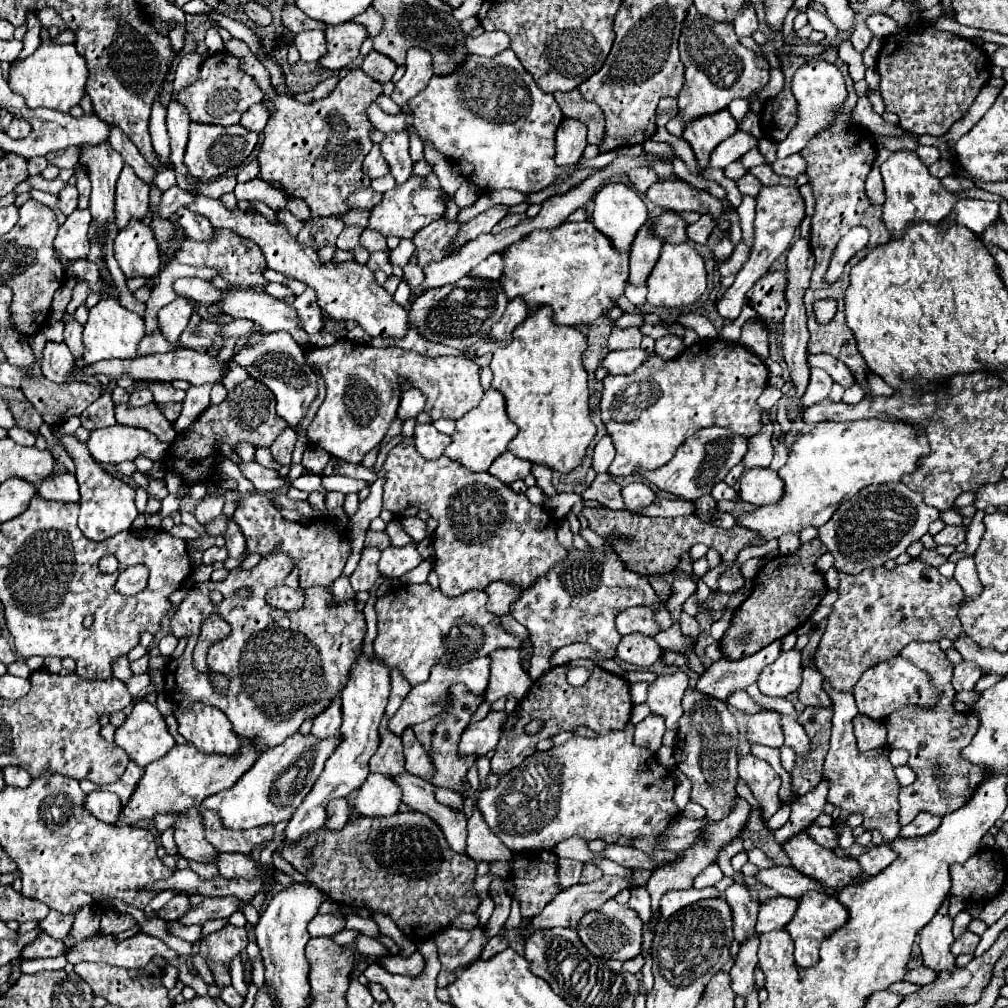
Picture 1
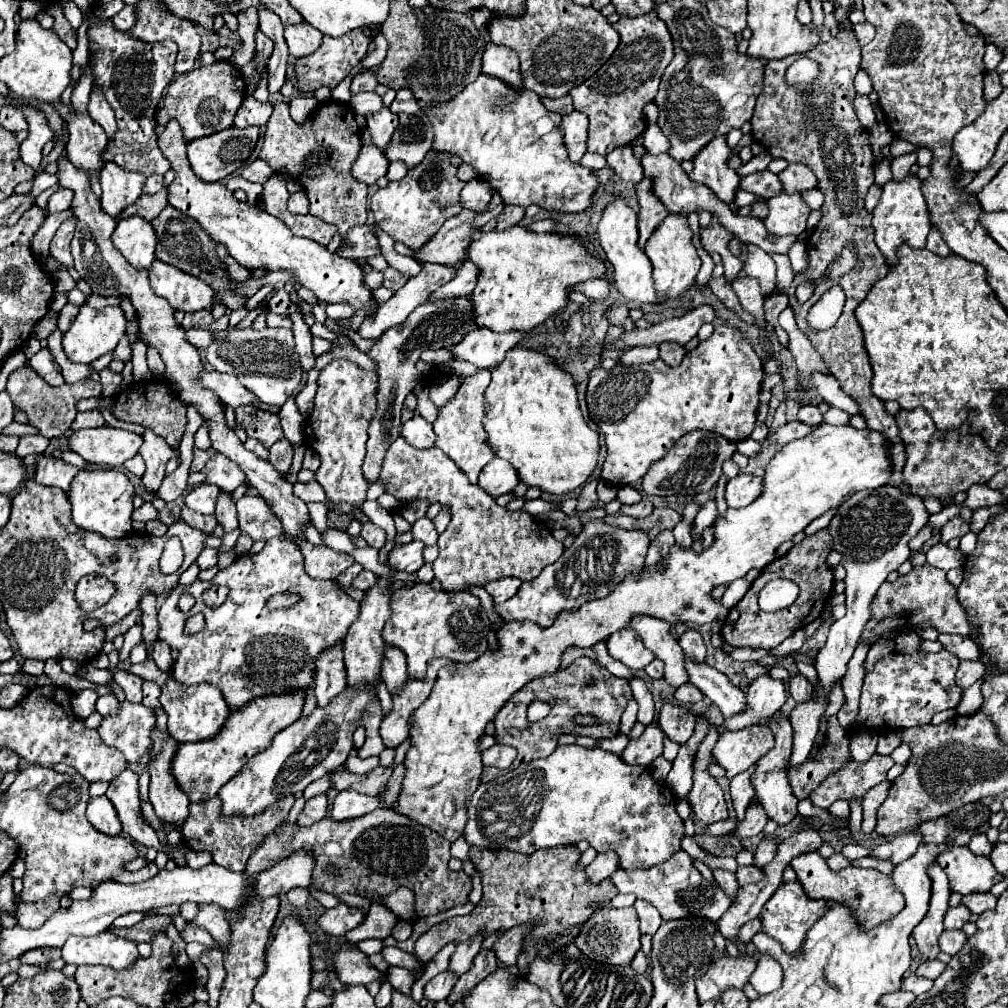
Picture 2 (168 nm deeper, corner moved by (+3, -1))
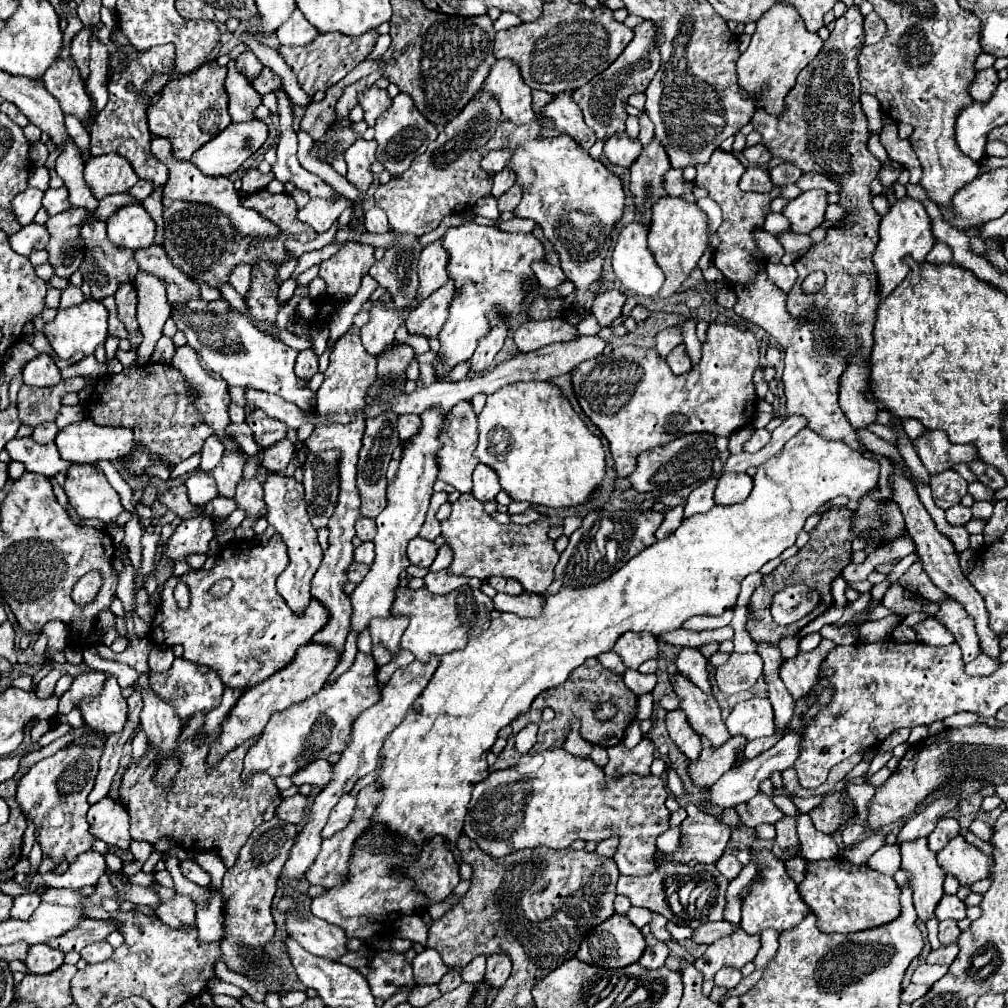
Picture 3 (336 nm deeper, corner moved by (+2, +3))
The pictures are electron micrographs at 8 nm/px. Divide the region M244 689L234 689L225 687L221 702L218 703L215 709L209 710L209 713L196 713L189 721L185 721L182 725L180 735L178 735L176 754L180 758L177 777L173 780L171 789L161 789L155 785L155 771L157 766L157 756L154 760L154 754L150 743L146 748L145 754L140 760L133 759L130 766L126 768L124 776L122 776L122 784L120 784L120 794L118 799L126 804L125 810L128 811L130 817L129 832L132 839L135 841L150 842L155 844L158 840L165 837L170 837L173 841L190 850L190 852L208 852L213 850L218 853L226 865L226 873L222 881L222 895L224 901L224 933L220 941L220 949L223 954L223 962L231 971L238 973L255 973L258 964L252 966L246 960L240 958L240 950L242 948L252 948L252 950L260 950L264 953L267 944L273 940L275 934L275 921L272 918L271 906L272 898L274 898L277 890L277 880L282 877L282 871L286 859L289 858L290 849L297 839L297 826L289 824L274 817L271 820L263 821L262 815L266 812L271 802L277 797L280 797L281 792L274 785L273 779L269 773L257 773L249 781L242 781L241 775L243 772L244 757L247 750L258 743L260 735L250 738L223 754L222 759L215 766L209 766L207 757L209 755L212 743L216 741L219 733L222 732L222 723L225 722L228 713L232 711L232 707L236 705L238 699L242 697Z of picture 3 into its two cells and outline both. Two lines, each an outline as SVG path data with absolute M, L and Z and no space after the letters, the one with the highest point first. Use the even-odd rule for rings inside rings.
M225 687L222 700L215 709L209 710L209 713L196 713L189 721L184 722L175 750L176 754L182 754L178 755L180 769L171 789L161 789L155 785L157 756L154 760L154 754L151 752L156 752L150 743L140 760L133 759L130 762L122 776L118 799L126 804L125 810L130 817L129 832L134 841L144 840L153 845L162 838L170 837L178 846L190 852L213 850L218 853L226 869L234 866L250 833L262 824L262 815L266 808L281 796L269 773L254 774L249 781L241 779L247 750L258 743L260 735L223 754L215 766L209 766L207 763L212 743L222 732L222 723L246 689Z
M274 817L262 821L260 826L250 833L248 841L240 849L240 855L234 866L226 869L222 881L224 901L224 933L220 941L223 962L231 971L238 973L255 973L258 964L252 966L240 958L242 948L252 948L264 953L267 944L273 940L275 921L272 918L271 906L277 890L277 880L282 877L286 859L297 839L297 826Z

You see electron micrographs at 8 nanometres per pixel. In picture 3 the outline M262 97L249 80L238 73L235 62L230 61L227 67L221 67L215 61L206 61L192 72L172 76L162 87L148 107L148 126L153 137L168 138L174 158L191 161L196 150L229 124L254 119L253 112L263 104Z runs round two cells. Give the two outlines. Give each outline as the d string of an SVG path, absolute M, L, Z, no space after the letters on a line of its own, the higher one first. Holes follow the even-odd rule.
M206 61L192 72L172 76L158 97L151 101L147 111L150 132L153 137L168 138L174 158L191 161L196 150L232 123L225 89L226 75L227 67Z
M233 61L227 64L225 89L228 94L228 110L232 122L240 123L254 119L253 112L263 104L263 95L258 94L249 80L238 73Z

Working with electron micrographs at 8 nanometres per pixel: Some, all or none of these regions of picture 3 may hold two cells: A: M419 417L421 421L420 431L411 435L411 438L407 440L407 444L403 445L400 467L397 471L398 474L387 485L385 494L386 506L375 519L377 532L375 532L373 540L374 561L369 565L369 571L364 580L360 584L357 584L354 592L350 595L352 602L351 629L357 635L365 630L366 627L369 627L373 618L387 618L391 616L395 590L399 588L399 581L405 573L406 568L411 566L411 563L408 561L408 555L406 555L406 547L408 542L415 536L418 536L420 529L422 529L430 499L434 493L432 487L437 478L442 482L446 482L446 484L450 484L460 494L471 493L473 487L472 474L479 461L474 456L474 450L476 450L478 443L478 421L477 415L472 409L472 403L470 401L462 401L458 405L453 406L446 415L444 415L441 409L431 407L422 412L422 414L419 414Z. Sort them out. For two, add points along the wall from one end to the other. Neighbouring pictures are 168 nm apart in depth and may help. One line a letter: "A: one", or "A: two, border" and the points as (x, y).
A: two, border (445, 415), (445, 420), (438, 437), (441, 447), (437, 459), (437, 477)

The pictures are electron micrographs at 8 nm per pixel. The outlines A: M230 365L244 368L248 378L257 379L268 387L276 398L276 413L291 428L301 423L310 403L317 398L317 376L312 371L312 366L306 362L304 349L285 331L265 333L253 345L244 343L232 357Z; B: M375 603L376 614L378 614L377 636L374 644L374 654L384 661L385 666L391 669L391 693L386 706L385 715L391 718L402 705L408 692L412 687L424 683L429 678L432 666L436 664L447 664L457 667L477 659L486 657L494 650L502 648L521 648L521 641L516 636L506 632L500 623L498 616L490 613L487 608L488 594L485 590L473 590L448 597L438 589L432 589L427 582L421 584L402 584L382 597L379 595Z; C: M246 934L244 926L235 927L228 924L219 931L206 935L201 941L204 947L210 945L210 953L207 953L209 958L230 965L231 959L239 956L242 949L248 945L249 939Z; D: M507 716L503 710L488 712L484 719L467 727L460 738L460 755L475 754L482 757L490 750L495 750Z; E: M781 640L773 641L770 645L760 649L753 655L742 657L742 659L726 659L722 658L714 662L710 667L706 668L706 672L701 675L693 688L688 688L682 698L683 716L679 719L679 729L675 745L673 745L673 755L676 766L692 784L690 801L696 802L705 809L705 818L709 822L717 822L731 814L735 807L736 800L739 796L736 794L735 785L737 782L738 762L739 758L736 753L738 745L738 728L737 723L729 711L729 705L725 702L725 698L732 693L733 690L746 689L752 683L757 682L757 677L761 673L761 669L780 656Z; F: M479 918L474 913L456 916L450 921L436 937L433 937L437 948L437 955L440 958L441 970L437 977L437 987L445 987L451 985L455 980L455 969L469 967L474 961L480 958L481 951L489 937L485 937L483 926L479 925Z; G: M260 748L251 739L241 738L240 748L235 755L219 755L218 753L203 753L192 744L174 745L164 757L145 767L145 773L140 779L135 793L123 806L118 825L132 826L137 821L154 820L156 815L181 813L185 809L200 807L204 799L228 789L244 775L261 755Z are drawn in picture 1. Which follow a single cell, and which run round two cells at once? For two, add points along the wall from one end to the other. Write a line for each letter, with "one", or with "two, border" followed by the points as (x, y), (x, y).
A: one
B: two, border (391, 669), (396, 667), (412, 686)
C: one
D: one
E: two, border (692, 688), (708, 695), (724, 701)
F: two, border (479, 925), (469, 929), (449, 926)
G: one

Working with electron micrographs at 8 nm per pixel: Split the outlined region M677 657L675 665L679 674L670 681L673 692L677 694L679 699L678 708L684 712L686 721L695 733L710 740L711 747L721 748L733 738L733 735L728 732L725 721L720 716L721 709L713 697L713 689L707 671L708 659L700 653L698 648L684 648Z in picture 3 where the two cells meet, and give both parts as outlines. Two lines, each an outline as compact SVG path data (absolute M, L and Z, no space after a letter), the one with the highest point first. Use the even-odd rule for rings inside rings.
M684 648L675 661L679 675L693 682L697 688L706 694L713 695L713 689L707 671L708 659L698 648Z
M679 674L670 681L679 699L678 708L684 712L686 721L695 733L705 736L714 748L721 748L733 738L720 716L721 709L713 695L702 692L693 682Z

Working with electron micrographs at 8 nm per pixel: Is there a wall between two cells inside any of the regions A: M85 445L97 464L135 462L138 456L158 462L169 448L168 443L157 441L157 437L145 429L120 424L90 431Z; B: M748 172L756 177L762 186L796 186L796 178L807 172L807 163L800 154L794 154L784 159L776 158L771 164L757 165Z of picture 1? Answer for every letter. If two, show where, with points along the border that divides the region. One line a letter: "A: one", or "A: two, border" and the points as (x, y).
A: one
B: two, border (771, 164), (771, 168), (775, 172), (794, 180)

